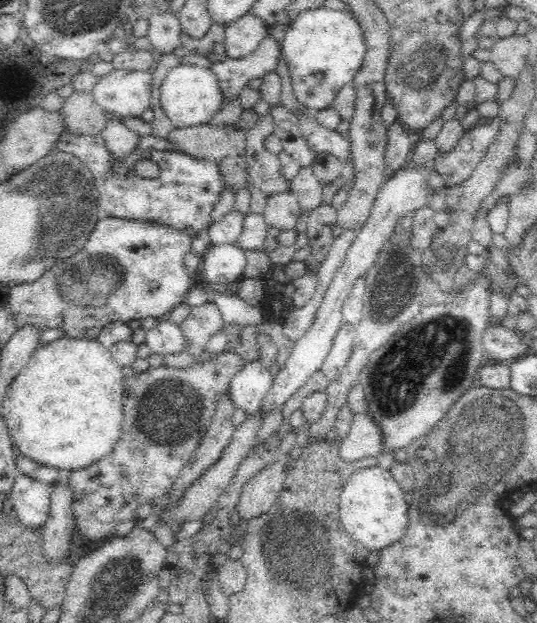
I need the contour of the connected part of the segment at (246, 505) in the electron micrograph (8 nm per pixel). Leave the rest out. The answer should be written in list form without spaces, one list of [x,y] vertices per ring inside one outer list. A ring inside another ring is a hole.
[[[278,459],[261,469],[246,482],[235,511],[240,519],[251,520],[267,513],[276,503],[286,477],[284,459]]]

